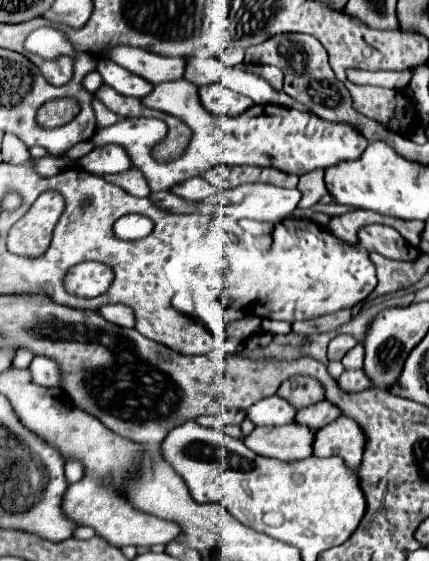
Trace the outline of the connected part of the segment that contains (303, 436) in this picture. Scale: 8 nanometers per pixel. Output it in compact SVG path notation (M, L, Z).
M298 422L286 426L256 426L244 444L262 456L280 460L300 460L312 456L316 430Z

